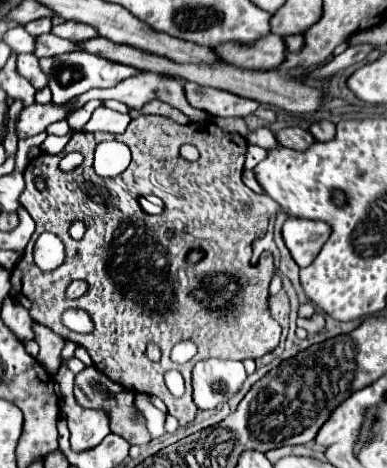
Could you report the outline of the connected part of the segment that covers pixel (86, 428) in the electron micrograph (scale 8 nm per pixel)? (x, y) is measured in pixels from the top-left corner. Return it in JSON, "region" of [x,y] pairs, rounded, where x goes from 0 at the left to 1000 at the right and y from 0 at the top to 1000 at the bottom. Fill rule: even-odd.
{"region":[[[160,782],[150,791],[145,816],[155,825],[160,880],[176,893],[176,915],[181,915],[181,927],[186,927],[181,932],[186,962],[212,966],[212,962],[253,953],[284,927],[279,889],[269,889],[269,880],[207,872],[196,863],[191,842],[186,842],[186,799],[171,782]]]}

